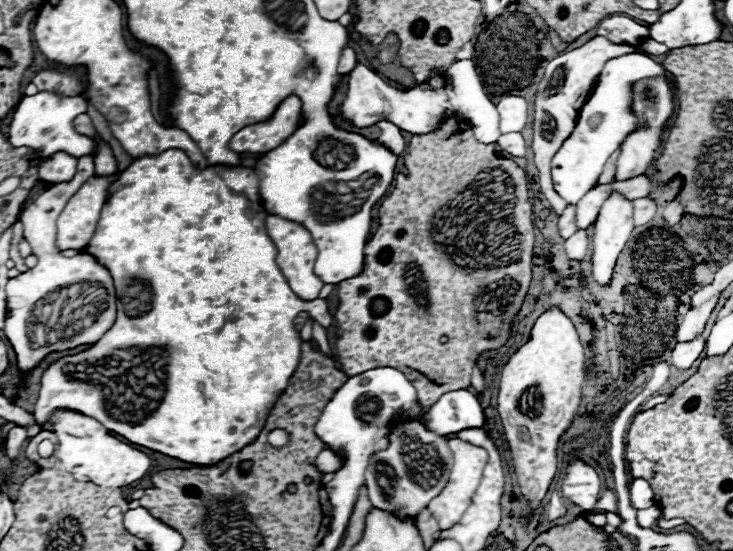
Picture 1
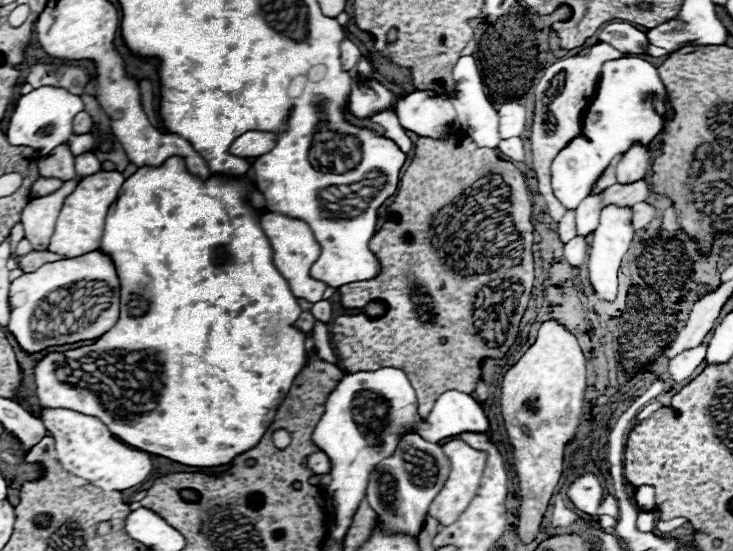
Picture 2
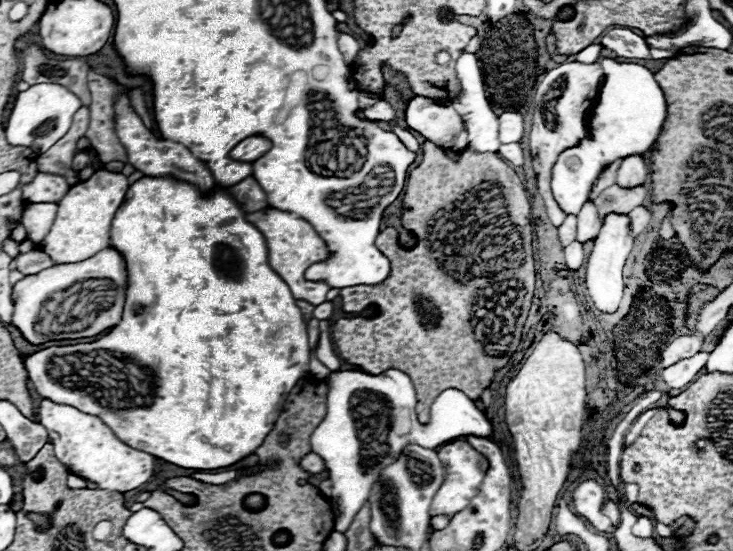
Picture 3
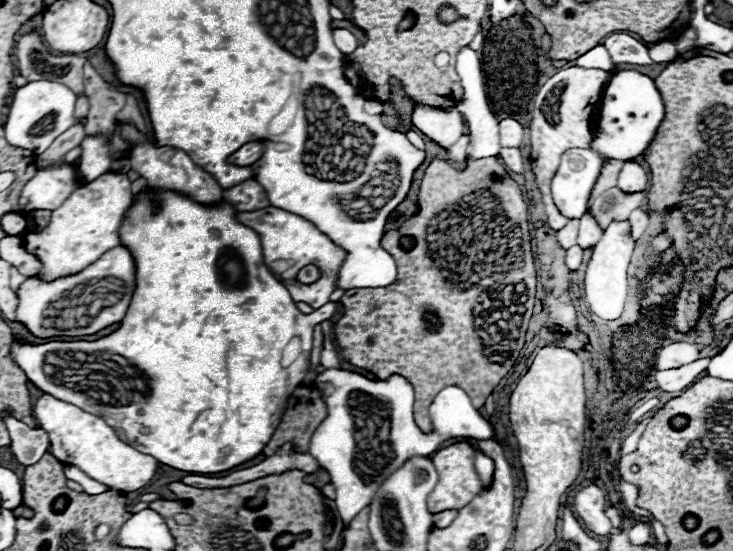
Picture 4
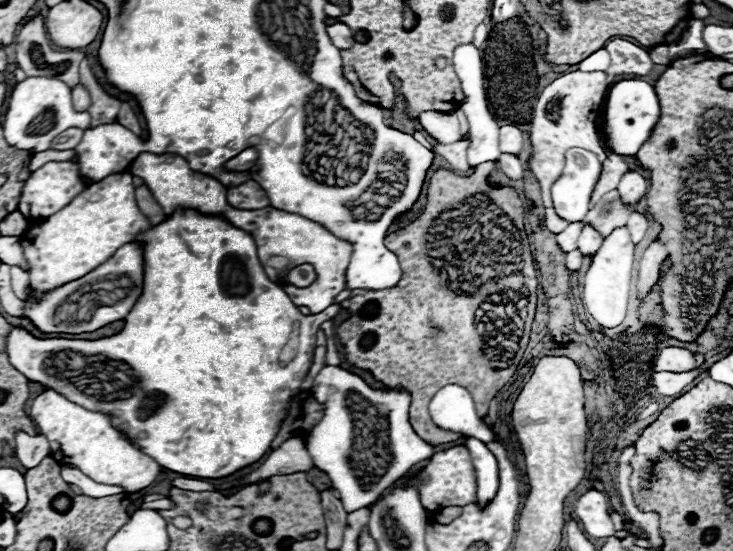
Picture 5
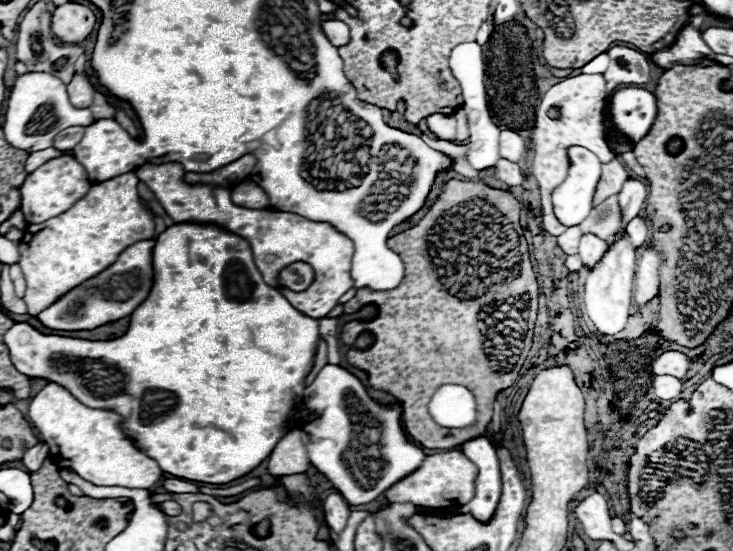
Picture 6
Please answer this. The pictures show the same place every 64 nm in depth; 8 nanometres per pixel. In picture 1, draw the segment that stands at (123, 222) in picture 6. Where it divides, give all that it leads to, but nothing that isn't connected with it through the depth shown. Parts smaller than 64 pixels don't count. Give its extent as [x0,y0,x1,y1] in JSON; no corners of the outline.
[56,176,112,250]

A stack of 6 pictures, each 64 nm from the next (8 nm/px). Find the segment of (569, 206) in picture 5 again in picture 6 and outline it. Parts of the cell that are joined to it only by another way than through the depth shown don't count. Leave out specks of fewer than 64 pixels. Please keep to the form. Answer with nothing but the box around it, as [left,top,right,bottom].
[552,146,600,226]

